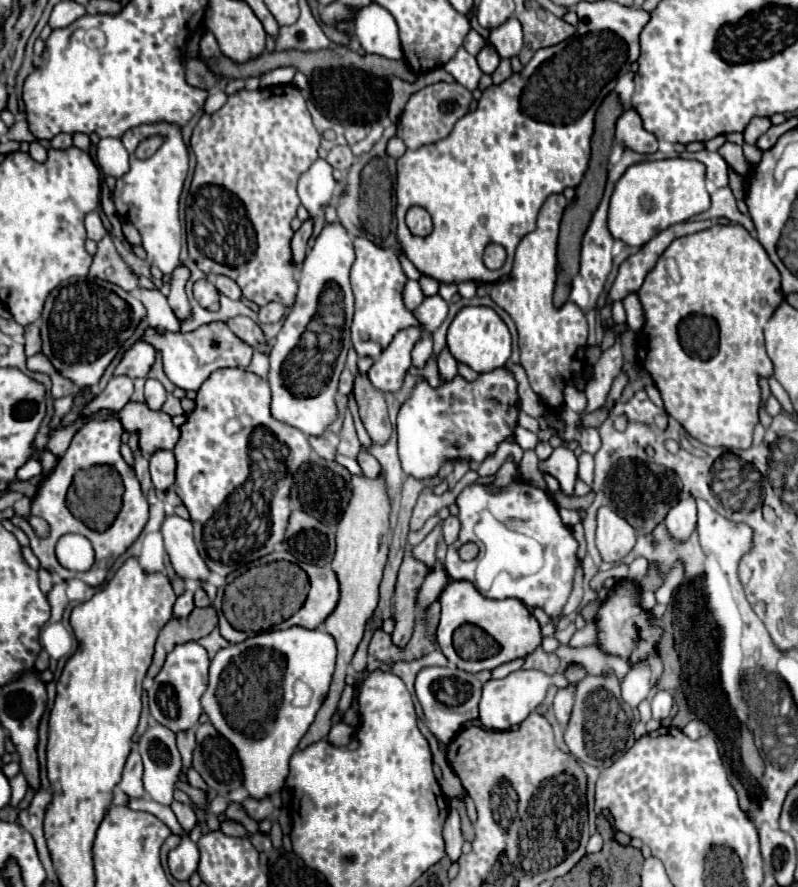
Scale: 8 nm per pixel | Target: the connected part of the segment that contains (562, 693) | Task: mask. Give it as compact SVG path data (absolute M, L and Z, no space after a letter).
M565 686L555 696L553 708L555 708L555 716L561 726L567 726L567 722L569 722L571 708L573 708L573 696L575 696L575 686Z

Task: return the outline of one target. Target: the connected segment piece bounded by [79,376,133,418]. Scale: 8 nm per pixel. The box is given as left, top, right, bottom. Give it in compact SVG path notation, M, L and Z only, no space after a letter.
M115 376L109 380L107 388L97 398L93 398L89 404L81 408L79 418L89 418L99 410L119 412L131 400L131 394L133 394L133 380L127 376Z

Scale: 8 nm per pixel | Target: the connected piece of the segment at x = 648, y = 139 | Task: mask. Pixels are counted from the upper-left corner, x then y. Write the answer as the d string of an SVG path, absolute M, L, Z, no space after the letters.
M629 108L623 112L623 116L617 120L617 132L615 132L615 142L623 148L629 148L639 154L653 154L657 152L657 138L649 134L643 124L639 114Z

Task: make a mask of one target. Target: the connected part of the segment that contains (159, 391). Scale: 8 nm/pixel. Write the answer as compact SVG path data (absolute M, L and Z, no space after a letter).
M149 378L145 382L145 402L151 410L161 410L163 402L165 402L165 388L161 386L159 380Z

